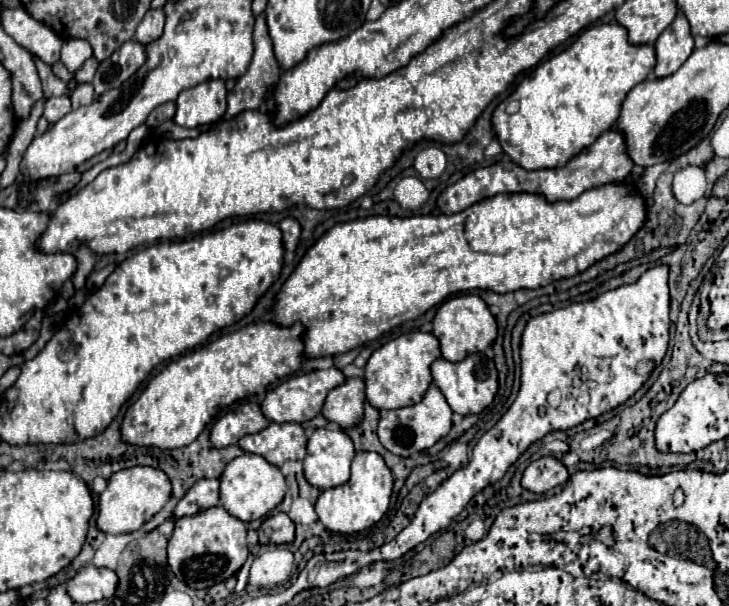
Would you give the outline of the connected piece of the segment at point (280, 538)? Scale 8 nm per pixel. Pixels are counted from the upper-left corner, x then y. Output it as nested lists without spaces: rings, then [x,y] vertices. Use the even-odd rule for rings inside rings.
[[[278,512],[260,524],[258,534],[260,544],[288,544],[294,540],[294,522],[288,518],[288,514]]]

